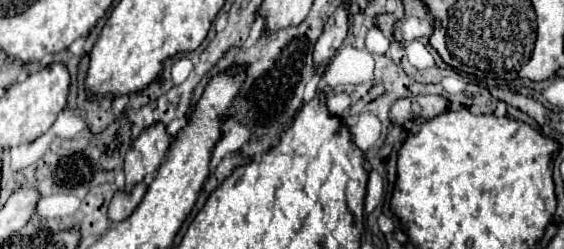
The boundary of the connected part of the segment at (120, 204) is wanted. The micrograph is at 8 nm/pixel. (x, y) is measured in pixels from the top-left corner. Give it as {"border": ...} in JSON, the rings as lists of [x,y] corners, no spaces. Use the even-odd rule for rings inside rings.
{"border":[[[137,183],[133,187],[133,191],[117,191],[111,205],[109,205],[109,219],[113,223],[127,219],[133,213],[133,209],[139,205],[139,201],[143,199],[145,191],[147,191],[145,183]]]}

